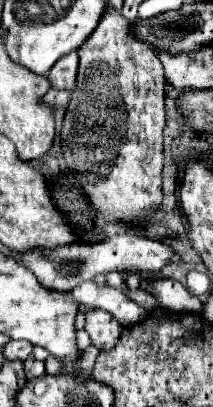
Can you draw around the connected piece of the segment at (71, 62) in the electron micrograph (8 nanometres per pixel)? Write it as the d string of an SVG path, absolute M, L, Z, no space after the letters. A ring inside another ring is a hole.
M77 50L59 58L59 64L55 64L55 68L51 68L51 76L47 76L51 80L51 86L59 90L73 90L77 80L77 66L79 66Z

